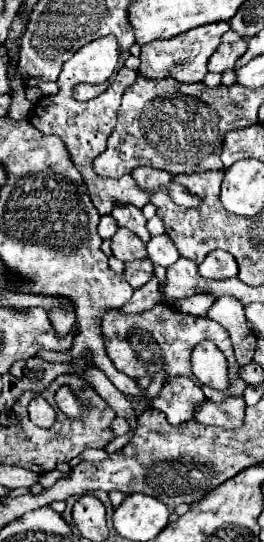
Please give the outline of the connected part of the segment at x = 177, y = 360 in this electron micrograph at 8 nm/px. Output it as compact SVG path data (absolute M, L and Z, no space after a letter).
M158 303L154 309L142 311L138 315L124 315L118 309L108 309L102 317L100 329L102 329L102 337L104 337L104 345L106 345L106 353L108 353L110 361L114 363L114 367L118 371L126 373L128 377L134 377L134 379L140 379L146 375L154 377L160 369L166 367L168 377L186 376L195 380L190 362L192 349L196 345L200 345L202 341L212 341L224 353L224 357L228 361L230 385L224 391L216 391L216 389L210 389L210 387L199 383L204 395L212 401L222 401L228 395L242 395L244 389L248 387L238 377L240 365L234 359L234 351L232 351L228 333L218 323L212 323L212 319L186 315L168 303Z

